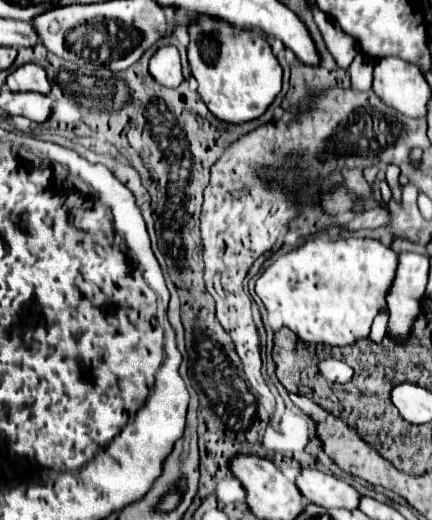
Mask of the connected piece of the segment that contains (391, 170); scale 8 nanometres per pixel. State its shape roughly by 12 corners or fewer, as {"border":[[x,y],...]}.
{"border":[[396,165],[386,167],[386,181],[394,191],[394,201],[400,203],[398,193],[398,175]]}

